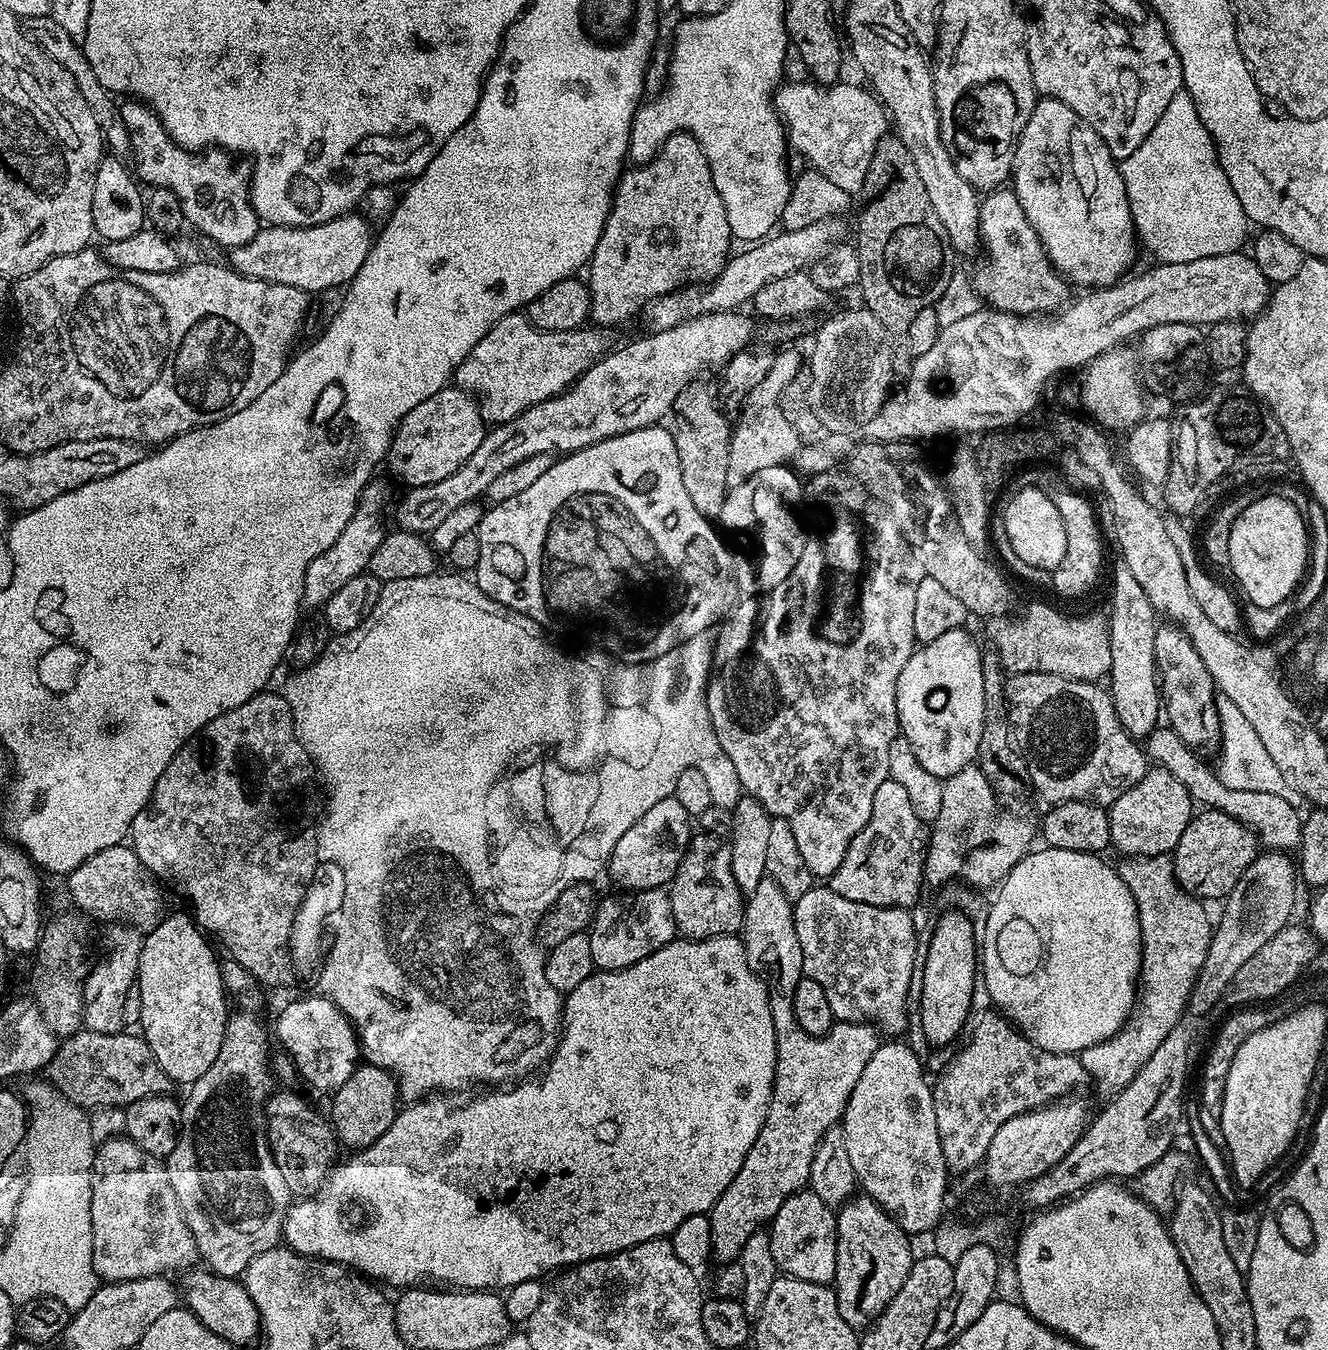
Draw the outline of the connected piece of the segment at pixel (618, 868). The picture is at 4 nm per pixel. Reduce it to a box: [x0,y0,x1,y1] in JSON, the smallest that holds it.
[606,795,694,892]

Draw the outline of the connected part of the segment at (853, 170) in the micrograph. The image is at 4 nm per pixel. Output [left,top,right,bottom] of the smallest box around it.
[774,82,890,194]

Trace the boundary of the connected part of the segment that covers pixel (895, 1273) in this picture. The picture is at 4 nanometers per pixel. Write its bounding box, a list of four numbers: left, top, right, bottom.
[834,1194,914,1330]

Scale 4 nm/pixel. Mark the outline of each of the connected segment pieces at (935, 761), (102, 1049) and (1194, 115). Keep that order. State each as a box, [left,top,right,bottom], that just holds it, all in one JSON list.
[[898,628,983,778],[46,1030,174,1110],[1119,90,1250,263]]

